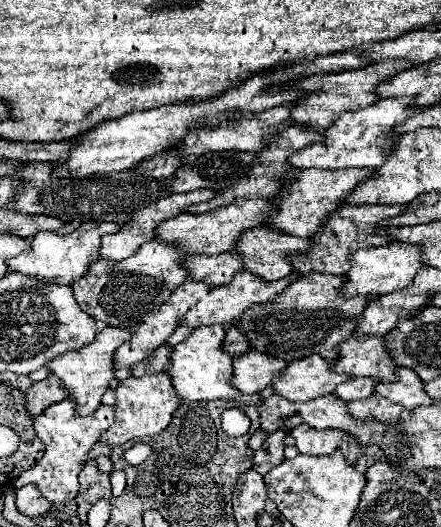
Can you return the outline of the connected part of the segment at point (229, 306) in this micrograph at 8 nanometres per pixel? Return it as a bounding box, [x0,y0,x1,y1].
[179,271,293,329]

